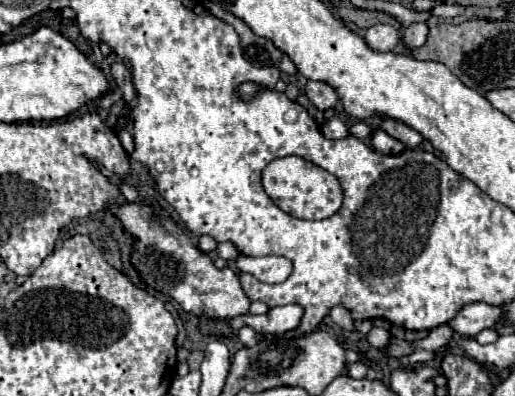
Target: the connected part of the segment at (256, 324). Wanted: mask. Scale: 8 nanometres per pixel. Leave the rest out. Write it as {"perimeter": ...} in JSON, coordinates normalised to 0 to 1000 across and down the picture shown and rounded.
{"perimeter":[[[577,768],[538,773],[507,798],[491,798],[491,793],[464,798],[464,803],[449,808],[449,828],[464,833],[472,823],[487,823],[499,843],[553,843],[553,838],[577,828],[584,798],[588,798],[588,783]]]}

